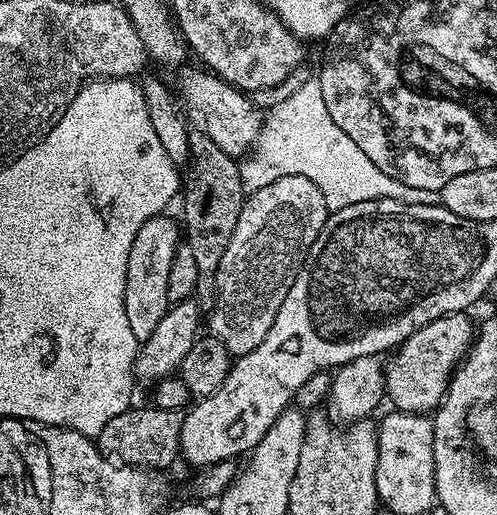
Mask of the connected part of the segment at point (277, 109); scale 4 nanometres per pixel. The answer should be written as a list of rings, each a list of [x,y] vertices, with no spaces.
[[[315,80],[304,84],[299,92],[292,93],[287,100],[283,100],[282,103],[275,104],[267,110],[252,150],[240,159],[239,165],[241,182],[249,192],[267,188],[267,184],[275,184],[275,180],[279,180],[283,176],[307,176],[307,180],[311,180],[323,192],[323,200],[328,204],[330,211],[342,210],[351,204],[380,198],[390,198],[407,204],[423,204],[424,206],[436,206],[439,202],[438,191],[411,188],[411,184],[403,184],[399,180],[379,172],[379,168],[375,168],[375,164],[371,164],[371,160],[363,152],[363,148],[359,148],[359,144],[355,144],[355,140],[351,140],[351,136],[347,136],[347,132],[343,132],[343,128],[339,128],[339,124],[335,124],[335,120],[331,120],[331,112],[327,112],[327,104],[323,100],[323,88]]]

